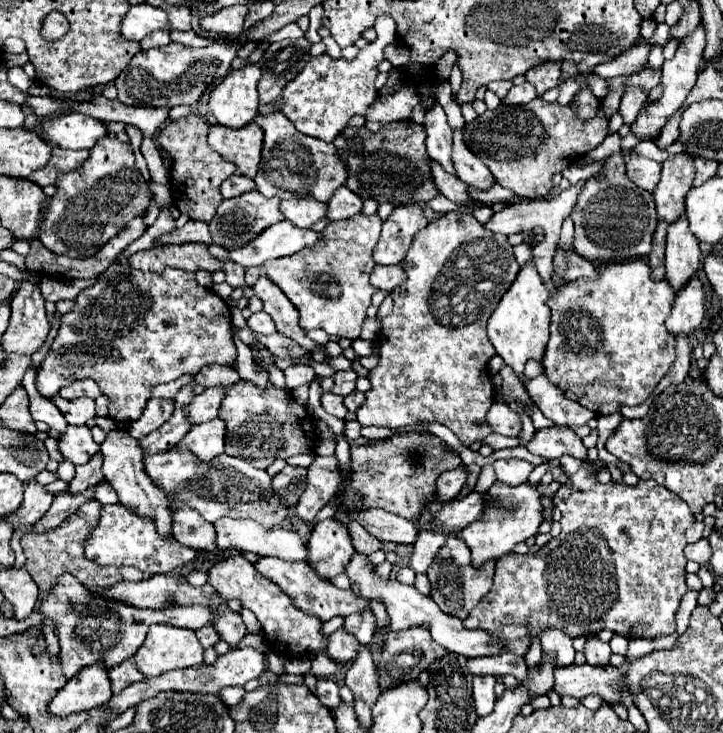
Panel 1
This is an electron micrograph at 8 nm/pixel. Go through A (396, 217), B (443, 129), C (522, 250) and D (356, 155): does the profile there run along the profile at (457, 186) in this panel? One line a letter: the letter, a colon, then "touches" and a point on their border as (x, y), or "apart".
A: apart
B: touches (443, 168)
C: apart
D: touches (434, 178)

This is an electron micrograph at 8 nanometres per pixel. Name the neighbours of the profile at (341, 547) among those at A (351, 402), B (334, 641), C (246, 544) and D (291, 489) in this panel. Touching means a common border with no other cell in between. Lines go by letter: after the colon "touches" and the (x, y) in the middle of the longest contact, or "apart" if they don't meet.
A: apart
B: apart
C: touches (307, 552)
D: apart

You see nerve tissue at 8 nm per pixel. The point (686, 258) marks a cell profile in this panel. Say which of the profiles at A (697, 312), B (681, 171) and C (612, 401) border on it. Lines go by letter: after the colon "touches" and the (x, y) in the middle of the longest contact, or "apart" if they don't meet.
A: touches (685, 283)
B: touches (676, 218)
C: touches (670, 284)

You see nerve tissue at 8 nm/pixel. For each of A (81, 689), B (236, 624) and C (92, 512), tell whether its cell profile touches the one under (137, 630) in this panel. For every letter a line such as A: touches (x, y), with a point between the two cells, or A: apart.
A: touches (90, 664)
B: touches (215, 616)
C: touches (74, 579)

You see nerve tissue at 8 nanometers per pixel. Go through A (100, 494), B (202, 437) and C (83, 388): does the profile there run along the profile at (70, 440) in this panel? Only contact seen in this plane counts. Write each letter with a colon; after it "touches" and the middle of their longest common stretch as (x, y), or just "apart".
A: apart
B: apart
C: apart

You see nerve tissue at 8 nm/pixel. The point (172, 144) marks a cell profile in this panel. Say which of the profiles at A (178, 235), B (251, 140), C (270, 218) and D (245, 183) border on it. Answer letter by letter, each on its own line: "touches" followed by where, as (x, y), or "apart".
A: touches (199, 220)
B: touches (216, 150)
C: touches (216, 210)
D: touches (221, 184)

